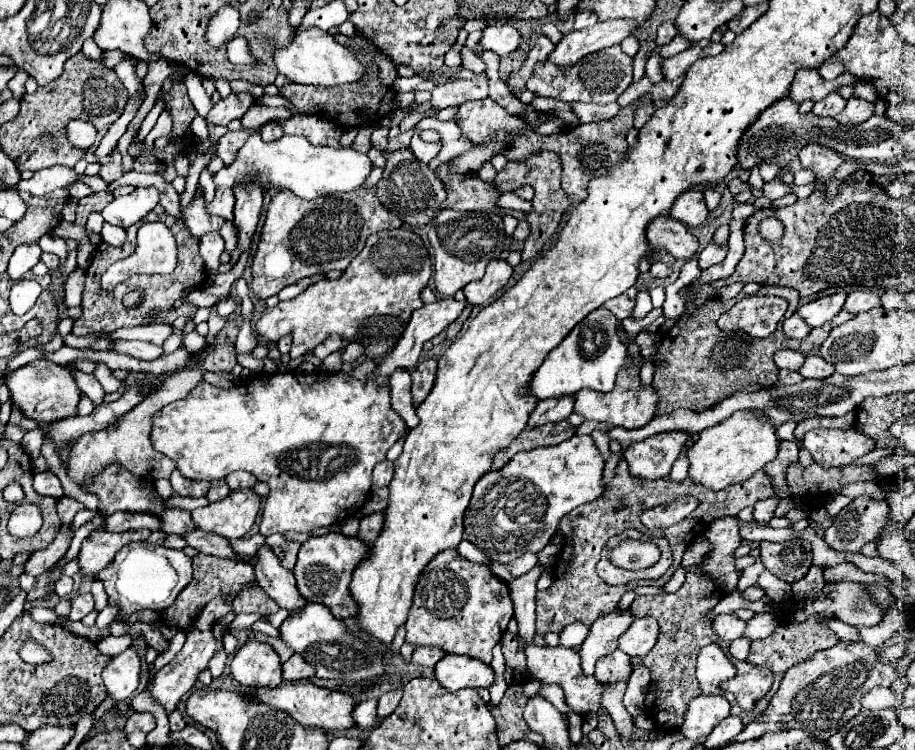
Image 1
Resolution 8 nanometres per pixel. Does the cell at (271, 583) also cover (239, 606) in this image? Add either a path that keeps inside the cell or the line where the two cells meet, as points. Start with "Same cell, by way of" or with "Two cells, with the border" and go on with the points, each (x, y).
Two cells, with the border (255, 582), (264, 591), (266, 591), (266, 593), (274, 601), (276, 601), (276, 603), (279, 605), (279, 608)

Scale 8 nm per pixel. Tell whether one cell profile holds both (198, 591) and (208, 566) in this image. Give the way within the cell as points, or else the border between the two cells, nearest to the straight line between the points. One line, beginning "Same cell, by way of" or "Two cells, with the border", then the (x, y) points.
Same cell, by way of (208, 581)

